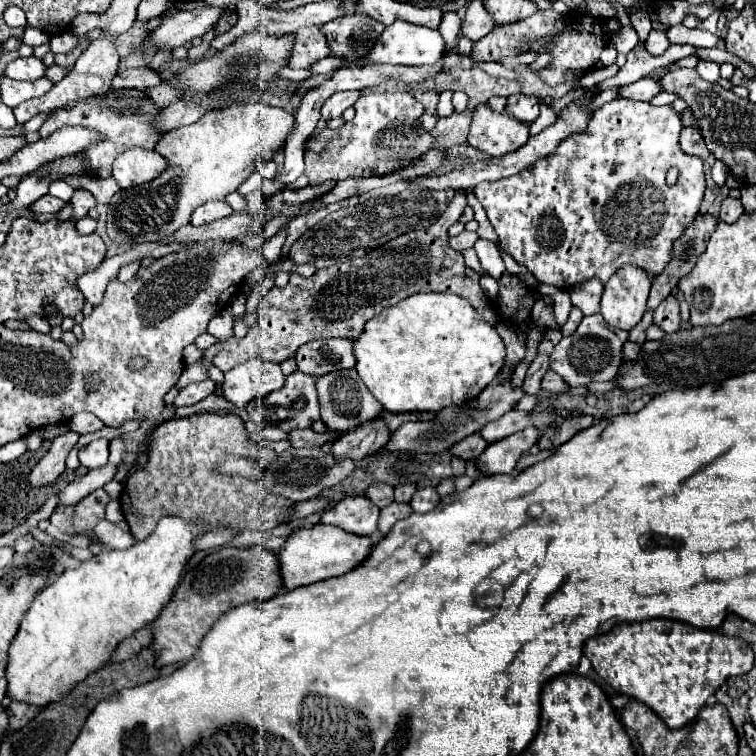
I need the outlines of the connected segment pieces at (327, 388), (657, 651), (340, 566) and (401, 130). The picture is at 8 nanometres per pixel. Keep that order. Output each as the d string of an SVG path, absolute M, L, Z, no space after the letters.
M343 369L343 371L321 375L317 379L317 393L321 403L321 419L327 425L327 429L335 433L345 433L357 427L361 421L369 421L383 411L381 403L377 403L375 397L369 393L369 389L361 385L361 377L357 377L355 369Z
M661 617L641 623L619 623L609 633L587 639L583 655L591 661L599 677L603 677L615 691L649 705L671 729L681 729L693 721L699 709L727 681L727 677L745 675L753 667L753 649L739 637L725 635L719 629L697 629L689 623Z
M317 523L309 529L305 527L295 529L289 535L289 539L283 543L283 547L275 553L279 561L279 573L283 579L283 587L289 591L289 589L309 585L321 579L343 575L355 569L369 555L371 547L373 547L371 537L357 537L357 535L345 533L343 529L335 529L331 525Z
M365 93L357 99L355 111L353 121L347 121L339 129L323 129L307 141L305 175L311 185L357 175L381 177L413 159L419 159L433 147L431 135L427 135L417 121L419 115L423 115L423 105L409 93Z

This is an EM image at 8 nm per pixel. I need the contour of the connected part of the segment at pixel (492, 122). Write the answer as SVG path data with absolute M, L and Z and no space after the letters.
M479 109L473 115L467 143L491 157L499 157L517 151L527 139L529 127L521 121L509 117L507 113Z

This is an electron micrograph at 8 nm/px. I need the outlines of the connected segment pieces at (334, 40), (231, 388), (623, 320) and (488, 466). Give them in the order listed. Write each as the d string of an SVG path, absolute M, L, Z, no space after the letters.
M363 13L333 19L323 25L331 55L343 57L343 65L365 65L369 51L381 39L383 25Z
M249 359L225 373L223 395L235 407L245 407L251 399L277 391L283 385L283 373L277 363Z
M623 265L607 283L601 297L601 315L611 327L633 329L645 309L651 275L635 265Z
M523 429L501 441L489 443L487 449L475 459L475 467L479 469L479 473L487 475L511 473L517 459L537 443L541 433L541 429Z

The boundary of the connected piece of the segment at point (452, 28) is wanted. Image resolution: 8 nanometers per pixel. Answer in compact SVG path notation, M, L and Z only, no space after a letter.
M445 13L445 15L443 15L443 21L441 21L441 25L439 25L439 33L441 33L443 39L445 39L447 51L453 49L455 39L457 39L457 33L459 33L459 27L461 27L461 23L459 23L457 13Z

